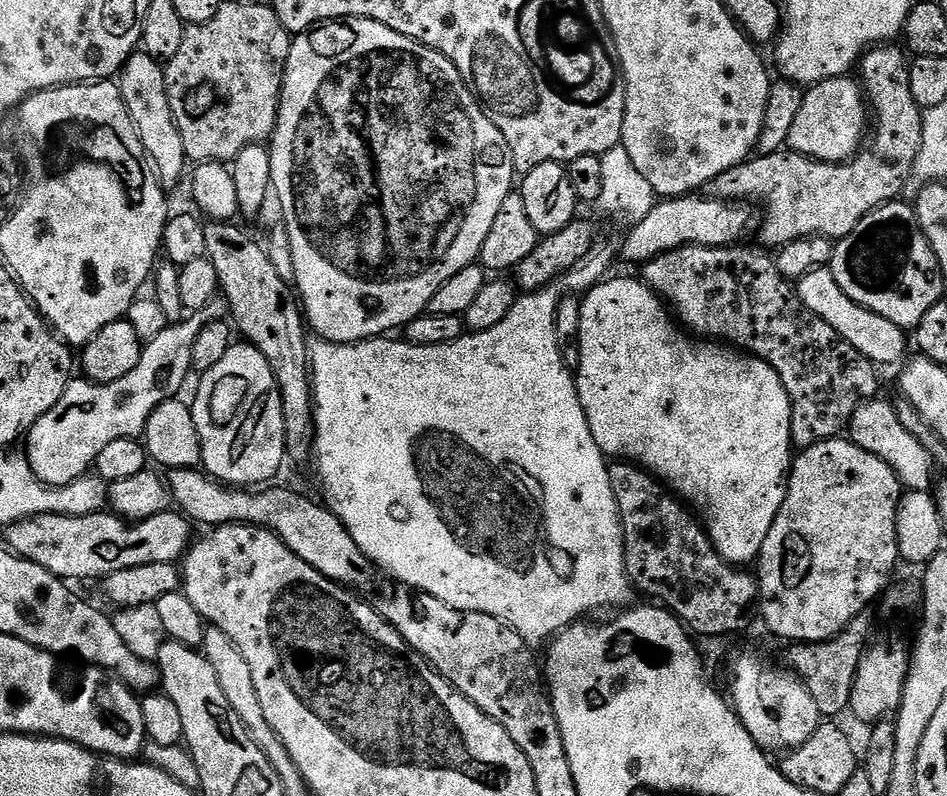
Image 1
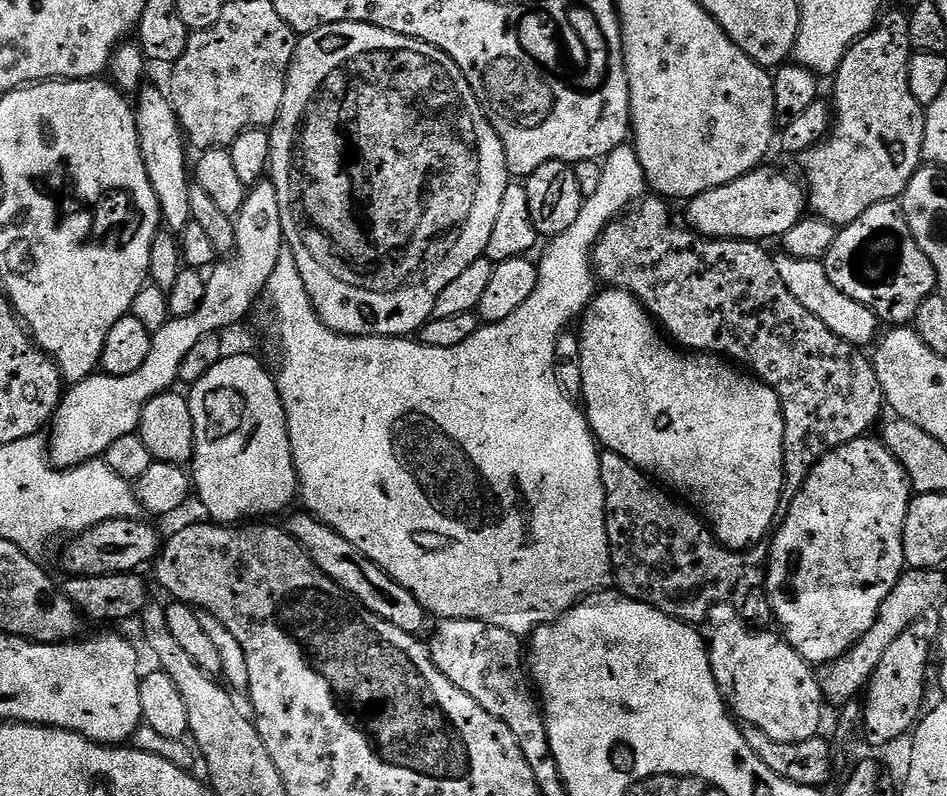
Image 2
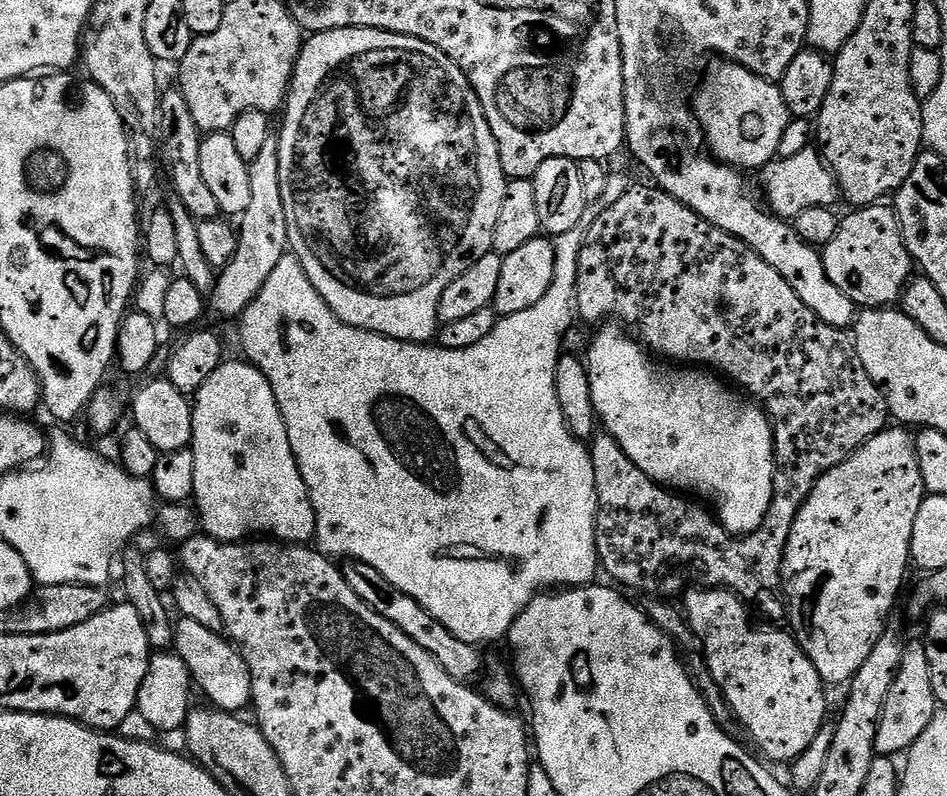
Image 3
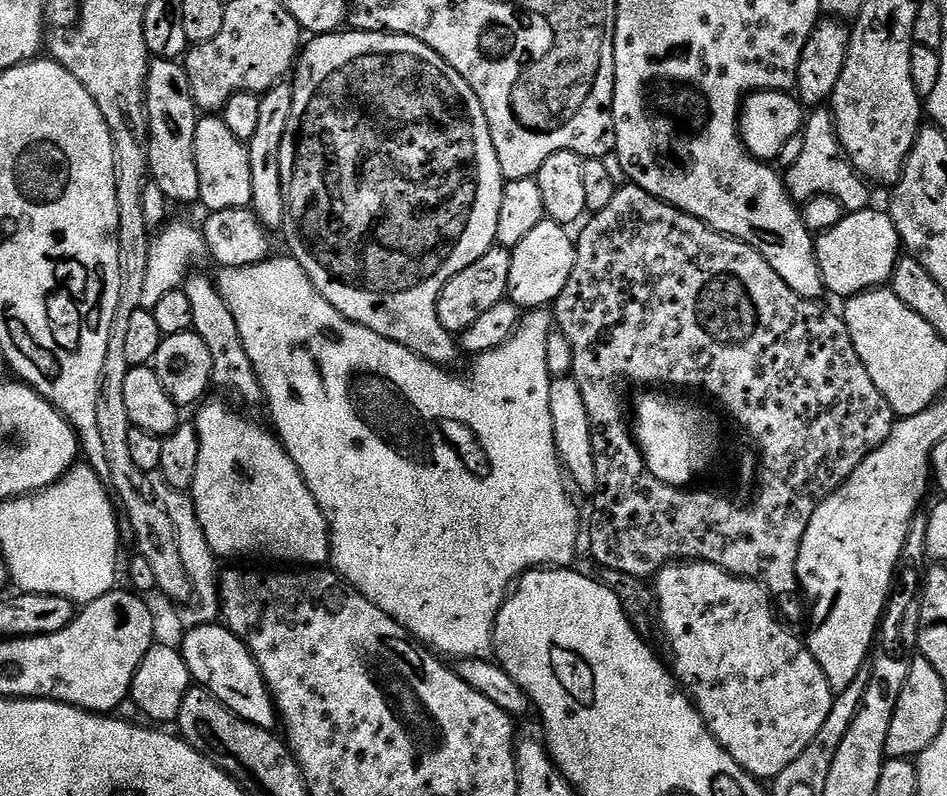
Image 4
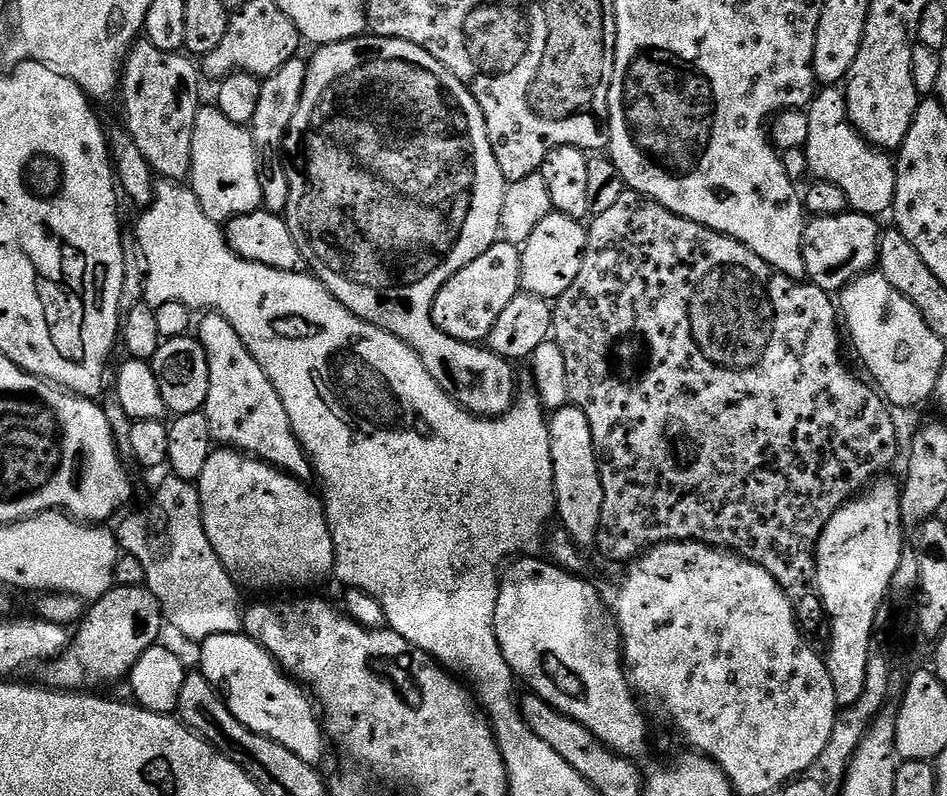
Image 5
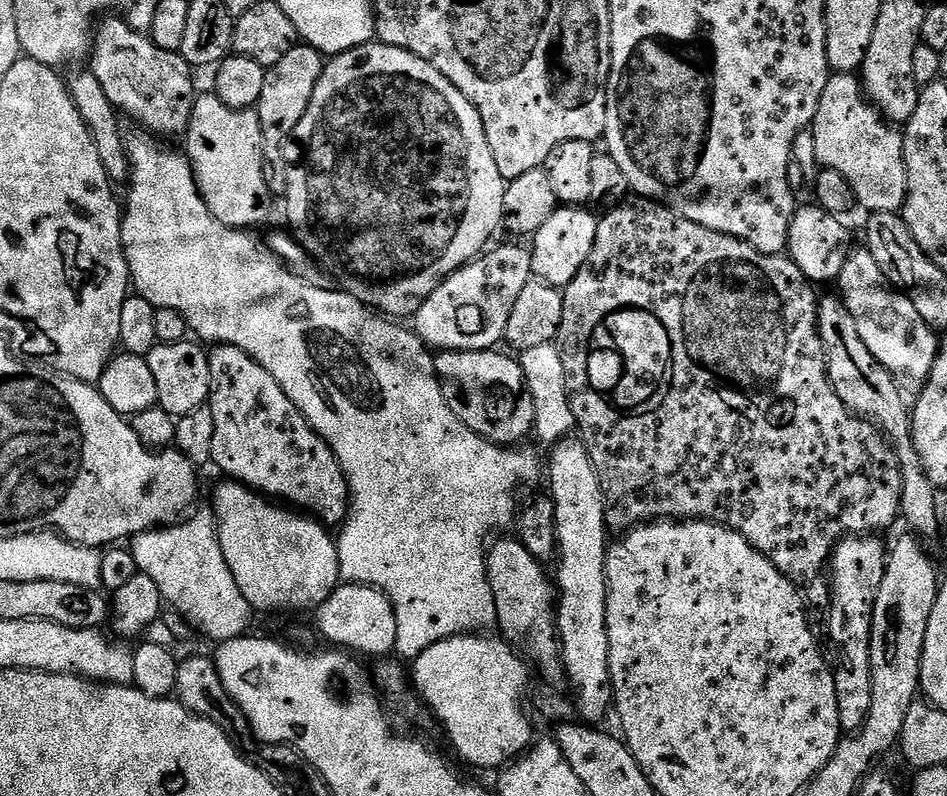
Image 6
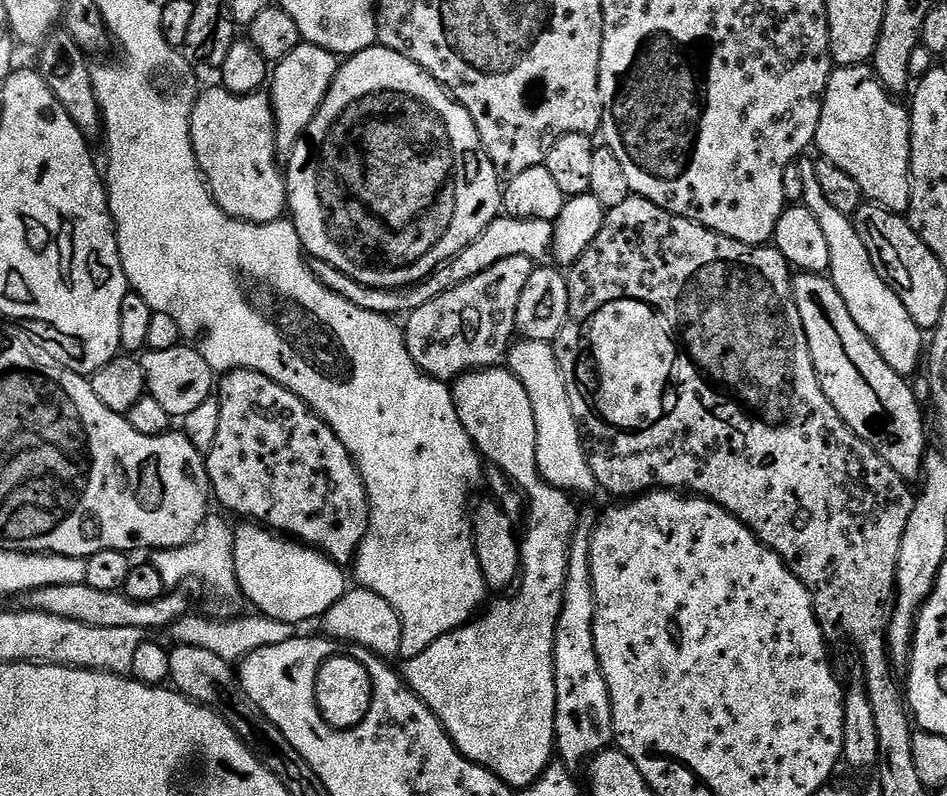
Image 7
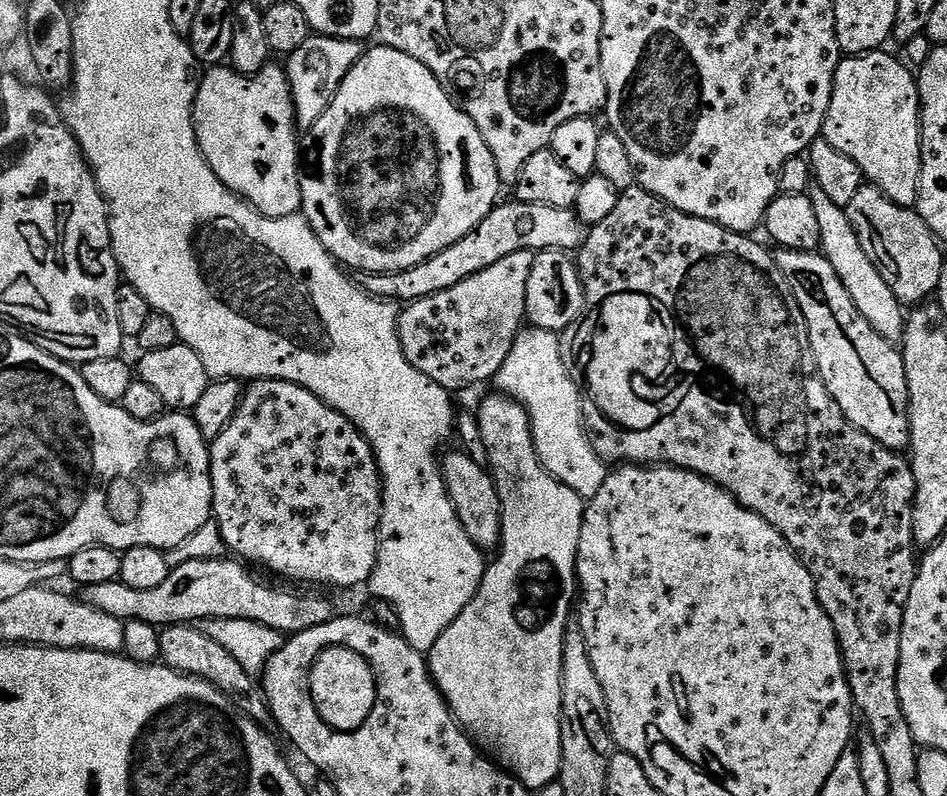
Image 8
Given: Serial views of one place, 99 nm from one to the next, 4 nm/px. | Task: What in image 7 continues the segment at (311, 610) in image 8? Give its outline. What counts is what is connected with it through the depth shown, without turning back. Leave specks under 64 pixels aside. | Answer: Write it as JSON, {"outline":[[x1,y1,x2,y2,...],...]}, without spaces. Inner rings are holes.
{"outline":[[63,584,62,586,46,586,35,588,27,593,27,607,33,611,54,613,58,617,68,617,74,621,86,622,87,625,98,626,134,626,151,630,151,628,171,629,174,621,189,615,188,600,183,591,172,590,157,600,131,600,123,591,94,590,89,584]]}

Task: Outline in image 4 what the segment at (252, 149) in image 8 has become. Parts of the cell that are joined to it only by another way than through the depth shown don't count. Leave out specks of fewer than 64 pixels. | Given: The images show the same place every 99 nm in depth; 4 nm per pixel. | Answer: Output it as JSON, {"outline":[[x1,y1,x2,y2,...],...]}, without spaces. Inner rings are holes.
{"outline":[[208,114,196,121,196,137,194,138,194,158,198,162,198,182,202,182,199,203,205,204,208,212,230,210,231,208,246,208,251,205,250,190,250,158,245,141,234,138,230,126,216,114]]}

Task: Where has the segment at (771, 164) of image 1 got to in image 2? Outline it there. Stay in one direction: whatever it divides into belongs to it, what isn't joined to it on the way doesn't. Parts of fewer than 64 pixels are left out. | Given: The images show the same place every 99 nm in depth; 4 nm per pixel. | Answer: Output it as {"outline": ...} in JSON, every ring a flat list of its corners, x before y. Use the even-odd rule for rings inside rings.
{"outline":[[885,11,878,26,861,36,844,55,834,77,836,85,832,88,836,108,834,104,834,123,830,134,798,156,801,166,808,171,808,208,837,226,862,218,862,214,866,214,870,206,878,206,878,202,899,201,910,178,922,167,924,160,926,108,918,102,918,98,914,98,914,94,910,94,908,57,912,43,908,37,908,17,903,11,896,11]]}

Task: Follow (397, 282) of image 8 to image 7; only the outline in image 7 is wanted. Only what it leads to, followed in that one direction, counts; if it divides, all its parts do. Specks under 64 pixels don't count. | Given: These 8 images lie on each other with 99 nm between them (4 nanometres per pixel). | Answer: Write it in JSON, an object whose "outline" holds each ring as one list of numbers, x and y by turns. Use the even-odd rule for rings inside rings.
{"outline":[[507,214,495,216,490,222,490,226,486,226,486,230,482,230,482,234,478,234,478,238,474,238,474,242,470,242,470,246,463,248,456,256,450,257,445,264,439,264,432,273,417,280,415,284,395,290,366,286,362,282,350,278,350,274,342,274,342,270,338,270,338,266,330,266,330,262,312,260,310,267,312,273,327,288,334,290,334,294,342,294,342,298,362,306,362,310,370,310,374,314,396,318,399,317,399,312,410,314,414,310,426,306,426,302,434,302,434,298,446,294,446,290,454,290,454,286,462,286,462,282,470,282,470,278,478,278,478,274,482,274,482,270,490,270,490,266,494,266,494,262,502,262,502,258,525,256,534,262,543,261,540,259,543,256,547,257,552,251,553,227,553,221,542,218]]}

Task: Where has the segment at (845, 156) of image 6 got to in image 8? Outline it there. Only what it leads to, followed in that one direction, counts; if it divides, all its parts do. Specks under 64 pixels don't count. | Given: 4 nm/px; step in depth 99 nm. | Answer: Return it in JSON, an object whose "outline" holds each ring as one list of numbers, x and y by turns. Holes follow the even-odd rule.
{"outline":[[888,50,867,52,864,56,850,56,841,59,832,83,830,106,826,110,822,139,830,142,834,150,854,158,862,170,865,181,877,188,898,206,910,208,918,198,918,182,922,166,920,145,920,91,916,85,913,69,907,68]]}

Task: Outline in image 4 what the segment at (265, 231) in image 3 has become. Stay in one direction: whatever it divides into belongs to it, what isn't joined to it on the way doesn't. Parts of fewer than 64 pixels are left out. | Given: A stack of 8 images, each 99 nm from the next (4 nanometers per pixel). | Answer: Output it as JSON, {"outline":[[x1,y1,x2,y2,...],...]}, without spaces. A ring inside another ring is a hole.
{"outline":[[291,83,275,84,269,92,260,96,260,119,254,138,247,141,250,158,250,190,252,191,251,209,269,230,280,230,284,226,284,199,282,198,282,166,280,151,282,138,288,129,290,114,294,110,294,90]]}

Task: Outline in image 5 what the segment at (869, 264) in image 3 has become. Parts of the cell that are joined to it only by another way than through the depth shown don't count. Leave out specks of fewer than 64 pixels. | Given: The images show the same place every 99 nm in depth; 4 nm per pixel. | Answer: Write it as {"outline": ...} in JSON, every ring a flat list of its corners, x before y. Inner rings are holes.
{"outline":[[851,210,840,216,818,216,804,225,802,258,807,279,823,292,839,293,852,280,877,267,880,255,880,237,877,217]]}

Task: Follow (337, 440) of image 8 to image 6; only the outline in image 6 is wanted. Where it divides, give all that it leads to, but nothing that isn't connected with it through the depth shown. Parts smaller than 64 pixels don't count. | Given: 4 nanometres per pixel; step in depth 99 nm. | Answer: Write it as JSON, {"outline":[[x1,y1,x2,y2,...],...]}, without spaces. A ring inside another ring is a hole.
{"outline":[[217,344,208,352,210,362,210,394,206,407,214,418,214,450,211,463,225,472,229,481,244,484,253,492,283,502,296,510,303,510,325,526,343,525,348,517,348,483,342,474,338,458,330,446,306,422,306,418,286,398,282,386,258,366,250,354,229,344]]}

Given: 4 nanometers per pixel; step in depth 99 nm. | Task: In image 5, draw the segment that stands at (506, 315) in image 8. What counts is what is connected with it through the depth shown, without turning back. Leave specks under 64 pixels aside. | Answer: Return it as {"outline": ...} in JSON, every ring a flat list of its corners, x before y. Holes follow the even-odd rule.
{"outline":[[498,242,494,246,490,246,490,250,486,250,486,254,474,258,474,262,462,266,462,270,458,270,458,274,451,276,434,298,432,307,434,326,438,326,438,330,450,334,450,338,473,346,487,341,490,330,494,330,494,322,498,322,502,310,506,310,506,306,510,306,510,302,514,302,514,298,521,295,522,258,520,254,521,249,517,245]]}

